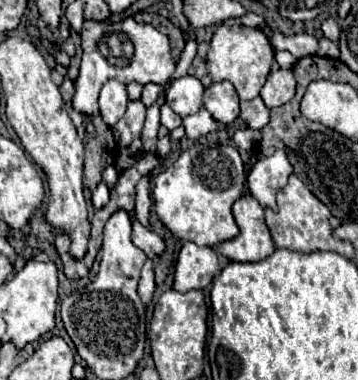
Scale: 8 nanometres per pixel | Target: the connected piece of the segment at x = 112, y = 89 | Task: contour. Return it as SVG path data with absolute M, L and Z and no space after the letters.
M110 79L110 81L102 87L98 103L100 103L100 115L102 115L102 119L104 119L108 125L110 125L110 123L116 125L116 121L124 115L126 105L128 105L126 85L118 83L116 79Z

